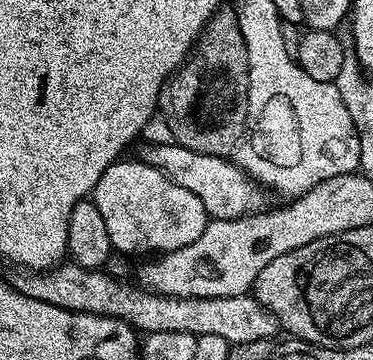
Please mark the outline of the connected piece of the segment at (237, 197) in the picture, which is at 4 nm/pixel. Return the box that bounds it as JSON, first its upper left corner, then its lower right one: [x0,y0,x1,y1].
[137,142,263,219]

